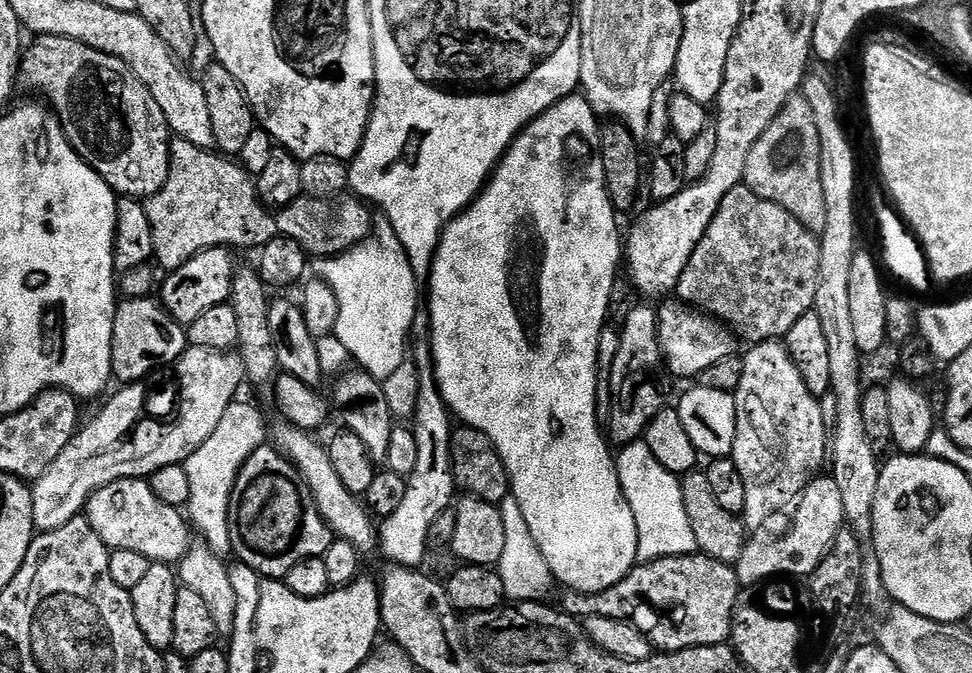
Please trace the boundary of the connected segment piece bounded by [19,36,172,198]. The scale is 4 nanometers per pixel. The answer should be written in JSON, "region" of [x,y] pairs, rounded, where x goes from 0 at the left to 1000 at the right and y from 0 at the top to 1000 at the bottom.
{"region":[[[37,53],[34,61],[33,67],[30,64],[28,70],[24,73],[24,79],[21,85],[20,123],[24,126],[24,129],[26,125],[27,129],[34,131],[35,135],[42,137],[42,140],[46,143],[44,147],[48,150],[53,165],[57,166],[58,172],[62,177],[62,186],[66,189],[66,198],[75,223],[77,223],[77,226],[79,226],[79,229],[115,278],[116,285],[123,291],[151,294],[163,288],[163,285],[171,276],[171,267],[175,259],[175,223],[177,221],[177,208],[175,207],[171,171],[167,169],[166,159],[163,158],[162,152],[158,152],[154,134],[139,113],[130,92],[123,89],[119,83],[106,79],[105,74],[97,74],[84,62],[76,62],[74,56],[60,56],[59,53]]]}

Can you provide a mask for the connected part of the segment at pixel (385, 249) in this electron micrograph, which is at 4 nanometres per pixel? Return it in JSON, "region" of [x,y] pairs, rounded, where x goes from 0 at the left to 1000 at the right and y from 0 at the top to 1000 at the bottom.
{"region":[[[394,324],[388,325],[385,333],[385,343],[383,349],[379,351],[368,366],[364,366],[360,373],[354,374],[350,380],[340,380],[336,383],[329,383],[324,388],[325,404],[324,409],[328,415],[334,416],[335,421],[344,431],[344,437],[348,443],[348,478],[346,480],[346,492],[344,495],[345,504],[350,504],[350,511],[367,535],[369,545],[376,553],[380,553],[386,565],[392,568],[399,568],[399,563],[415,544],[416,535],[418,541],[418,530],[422,523],[422,495],[424,492],[424,480],[430,462],[428,453],[428,410],[430,410],[429,400],[424,397],[424,388],[421,386],[418,371],[414,366],[414,360],[409,360],[409,348],[405,348],[405,336],[401,336],[401,330]]]}

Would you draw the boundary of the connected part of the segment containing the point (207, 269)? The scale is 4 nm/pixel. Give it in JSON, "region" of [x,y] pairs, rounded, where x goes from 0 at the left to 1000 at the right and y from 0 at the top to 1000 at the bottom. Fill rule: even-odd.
{"region":[[[234,367],[217,368],[195,383],[191,395],[183,395],[183,401],[174,404],[168,412],[163,428],[163,440],[169,459],[183,480],[190,484],[195,483],[200,478],[200,473],[212,467],[212,461],[238,447],[239,422],[245,403],[245,392],[239,388],[238,377],[240,379]]]}

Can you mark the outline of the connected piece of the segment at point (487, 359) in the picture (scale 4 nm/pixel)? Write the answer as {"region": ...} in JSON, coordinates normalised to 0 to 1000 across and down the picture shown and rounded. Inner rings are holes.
{"region":[[[590,140],[580,149],[575,149],[570,159],[562,163],[548,178],[534,202],[528,208],[527,215],[523,218],[519,233],[510,245],[510,254],[506,257],[501,273],[498,275],[498,284],[485,299],[478,308],[477,314],[472,321],[468,321],[462,331],[457,346],[453,349],[453,364],[449,367],[449,380],[444,386],[442,406],[444,412],[441,413],[440,422],[444,426],[444,435],[440,440],[440,453],[438,461],[442,468],[442,504],[444,507],[444,525],[447,526],[447,538],[449,539],[449,566],[453,575],[453,584],[459,599],[461,599],[461,611],[465,614],[470,626],[476,627],[480,634],[491,636],[496,639],[496,645],[500,645],[504,651],[504,657],[508,657],[508,663],[512,669],[512,675],[516,681],[516,686],[523,695],[523,718],[525,721],[525,736],[532,743],[533,752],[536,753],[537,765],[541,770],[541,777],[545,785],[545,790],[549,796],[549,804],[552,805],[553,814],[561,826],[562,835],[568,848],[569,857],[573,863],[576,862],[581,869],[579,871],[584,877],[592,877],[595,880],[618,880],[628,871],[635,868],[645,850],[650,848],[654,842],[656,834],[654,829],[654,819],[656,817],[656,788],[652,776],[652,764],[648,758],[648,752],[642,738],[642,730],[638,721],[638,712],[634,703],[634,685],[631,673],[626,673],[628,667],[627,655],[617,643],[619,639],[619,629],[613,620],[613,578],[614,578],[614,547],[616,544],[616,499],[619,496],[623,486],[621,474],[626,470],[626,456],[630,452],[630,426],[634,422],[634,397],[639,397],[640,392],[640,345],[634,340],[634,325],[636,316],[630,308],[630,296],[626,293],[626,278],[623,276],[623,259],[619,247],[619,229],[617,227],[617,193],[618,186],[615,180],[614,168],[610,166],[604,147],[600,141]]]}

